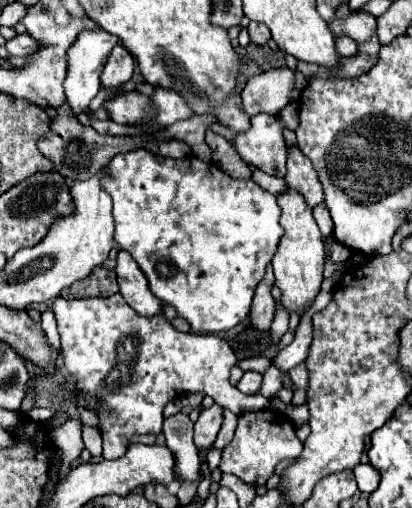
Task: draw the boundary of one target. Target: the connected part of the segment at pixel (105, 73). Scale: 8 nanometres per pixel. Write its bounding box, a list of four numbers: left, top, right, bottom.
[100,44,134,88]

